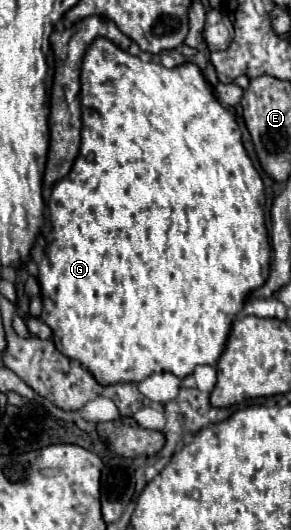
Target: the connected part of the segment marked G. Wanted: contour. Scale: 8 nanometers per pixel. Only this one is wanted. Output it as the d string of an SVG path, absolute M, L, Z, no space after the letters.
M98 37L92 41L84 55L80 75L80 99L82 99L82 143L80 153L72 165L72 171L54 185L48 203L50 233L46 237L46 255L38 265L38 285L42 297L40 319L52 329L52 341L56 349L80 361L100 385L112 383L138 383L152 373L172 373L180 379L190 375L196 365L216 365L232 327L232 321L244 309L244 301L256 289L260 289L270 273L271 246L268 243L264 206L264 183L252 165L252 159L244 151L242 133L236 117L218 101L214 89L208 85L200 69L192 63L166 69L154 61L140 61L116 47L110 39Z

